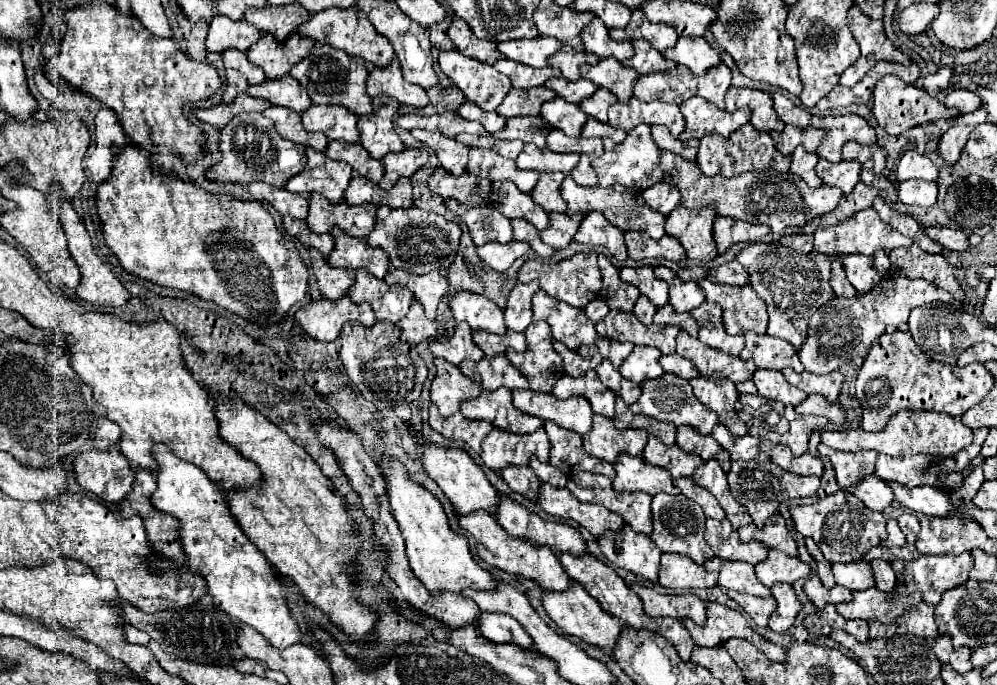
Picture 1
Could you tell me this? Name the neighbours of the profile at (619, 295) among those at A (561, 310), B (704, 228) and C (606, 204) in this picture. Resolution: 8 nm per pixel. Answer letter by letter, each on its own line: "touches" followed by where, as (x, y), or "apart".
A: apart
B: apart
C: apart

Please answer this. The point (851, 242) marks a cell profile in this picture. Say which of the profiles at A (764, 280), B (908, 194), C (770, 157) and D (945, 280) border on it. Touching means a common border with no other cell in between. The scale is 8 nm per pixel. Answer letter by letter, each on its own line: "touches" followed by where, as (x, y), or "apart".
A: touches (817, 250)
B: apart
C: apart
D: touches (898, 247)

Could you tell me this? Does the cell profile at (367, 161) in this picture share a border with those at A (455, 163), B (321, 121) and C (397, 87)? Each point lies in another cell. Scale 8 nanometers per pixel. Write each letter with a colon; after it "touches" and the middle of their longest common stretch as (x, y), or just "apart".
A: apart
B: touches (343, 141)
C: apart

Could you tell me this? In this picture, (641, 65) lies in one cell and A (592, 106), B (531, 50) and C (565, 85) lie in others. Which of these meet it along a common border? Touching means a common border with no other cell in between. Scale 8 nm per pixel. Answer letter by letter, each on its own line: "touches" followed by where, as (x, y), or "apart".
A: apart
B: apart
C: apart

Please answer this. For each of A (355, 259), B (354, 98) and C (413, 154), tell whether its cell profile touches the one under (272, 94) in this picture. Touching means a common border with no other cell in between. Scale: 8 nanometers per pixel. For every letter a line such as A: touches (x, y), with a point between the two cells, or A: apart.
A: apart
B: touches (301, 86)
C: apart

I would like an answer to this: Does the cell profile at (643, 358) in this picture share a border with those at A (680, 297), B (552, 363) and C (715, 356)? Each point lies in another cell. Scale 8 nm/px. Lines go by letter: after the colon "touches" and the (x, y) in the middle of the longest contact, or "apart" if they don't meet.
A: apart
B: apart
C: apart

